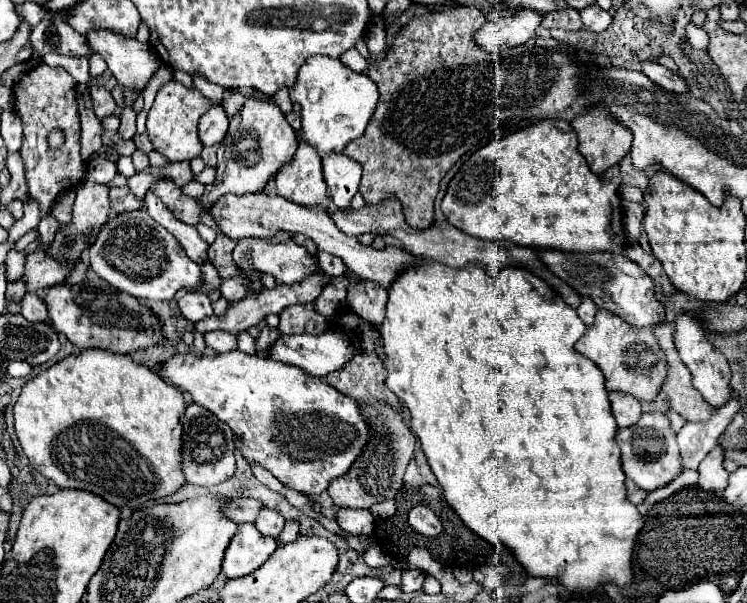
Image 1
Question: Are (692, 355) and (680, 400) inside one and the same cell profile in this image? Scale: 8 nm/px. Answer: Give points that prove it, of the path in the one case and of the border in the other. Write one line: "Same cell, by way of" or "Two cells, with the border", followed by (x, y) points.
Two cells, with the border (674, 332), (674, 344), (676, 345), (679, 357), (685, 362), (685, 365), (691, 372), (693, 387), (701, 393), (703, 399), (713, 409), (717, 409)

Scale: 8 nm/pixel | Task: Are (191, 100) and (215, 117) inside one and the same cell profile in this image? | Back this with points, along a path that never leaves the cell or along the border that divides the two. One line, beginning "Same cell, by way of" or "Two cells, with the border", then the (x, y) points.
Two cells, with the border (204, 146), (201, 143), (201, 141), (199, 141), (197, 127), (199, 119), (212, 106)

